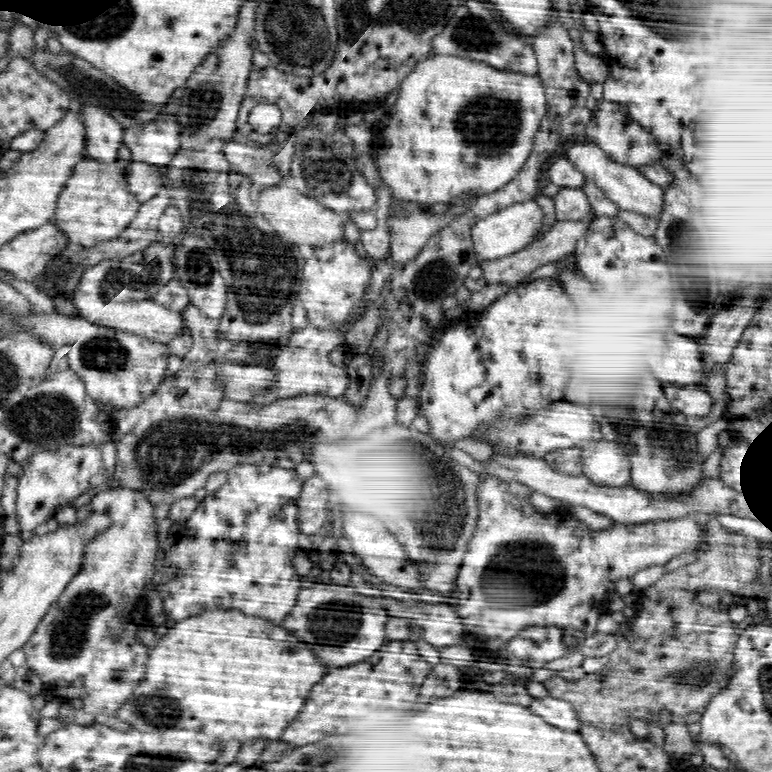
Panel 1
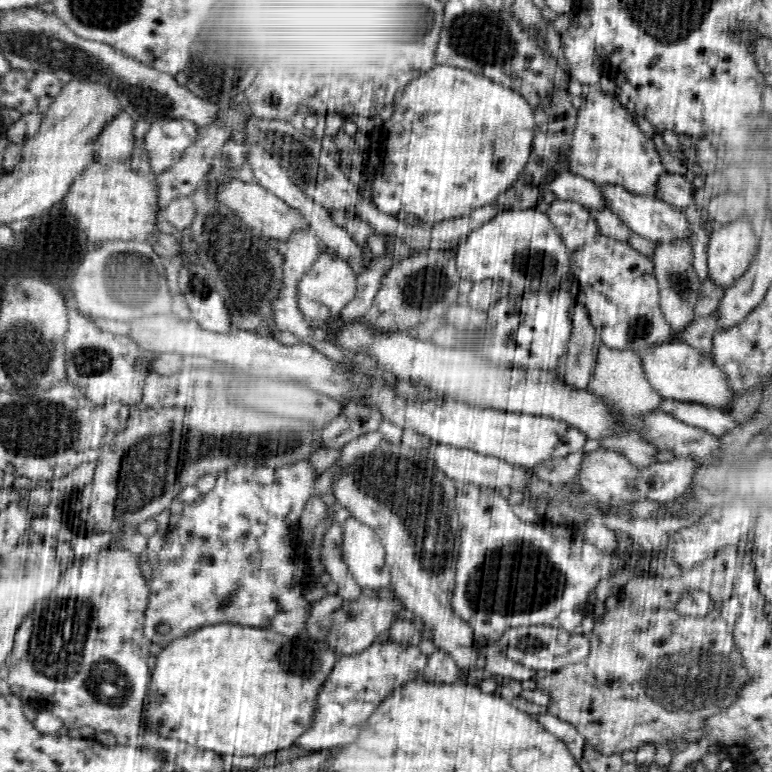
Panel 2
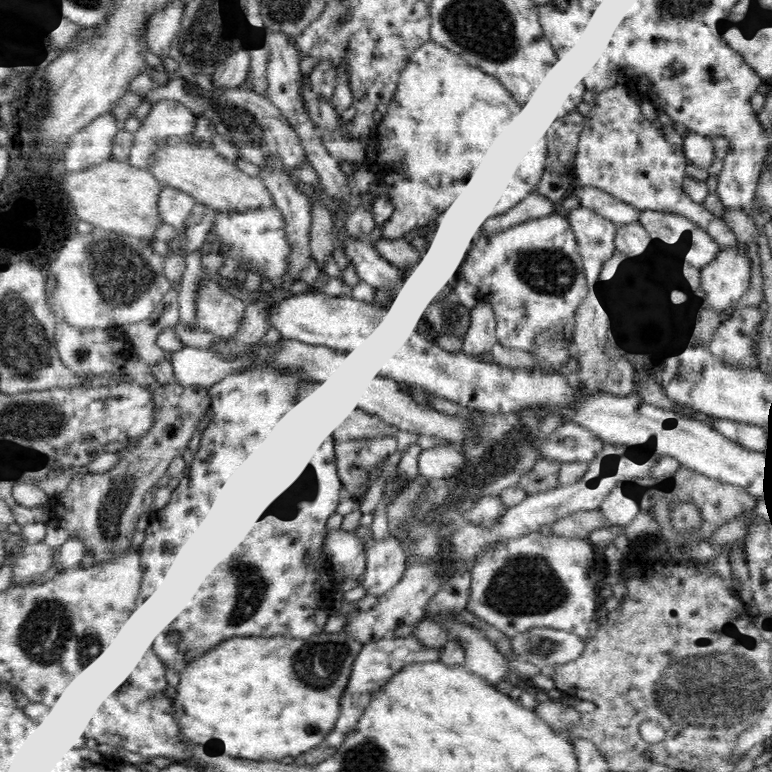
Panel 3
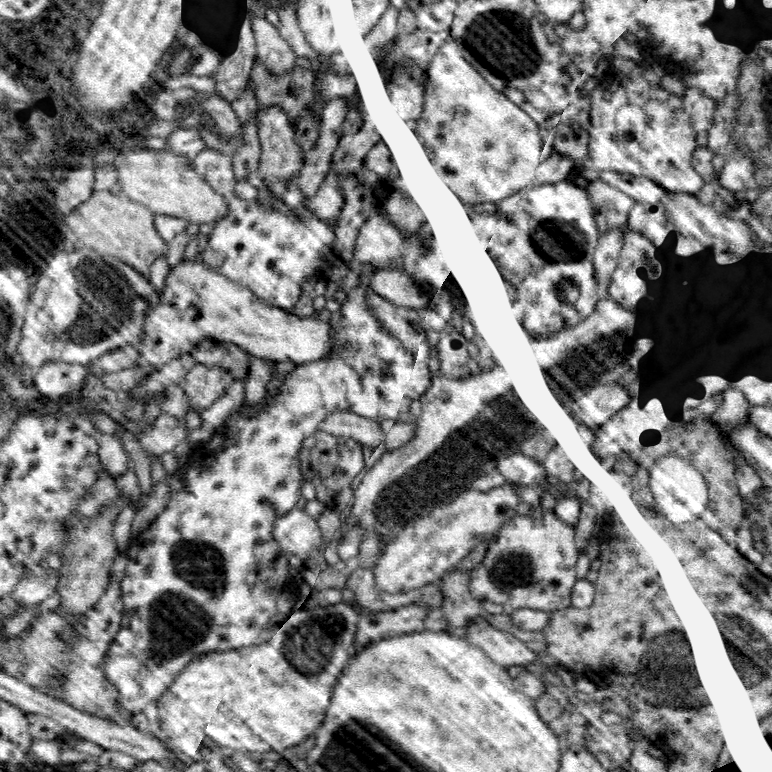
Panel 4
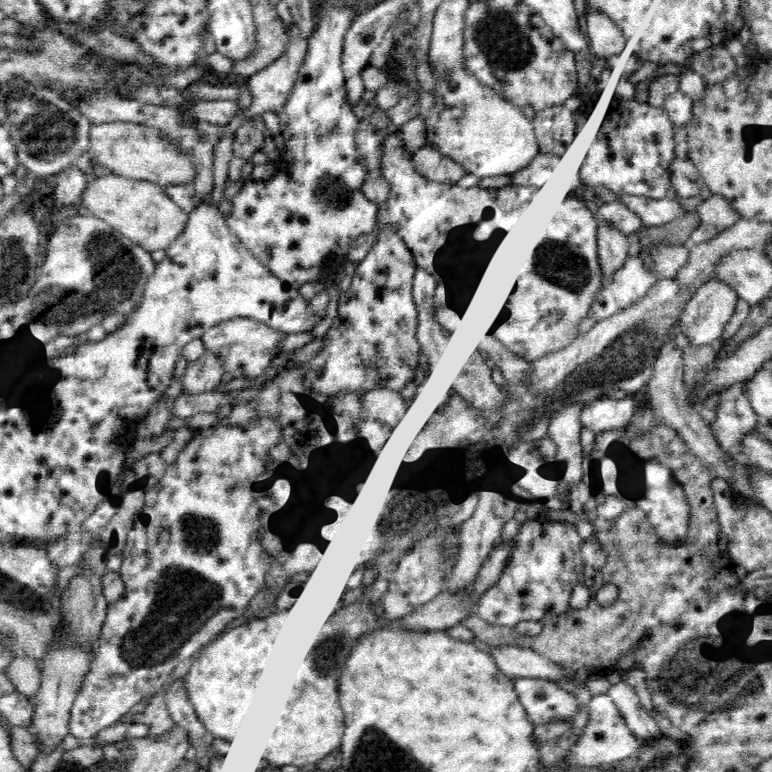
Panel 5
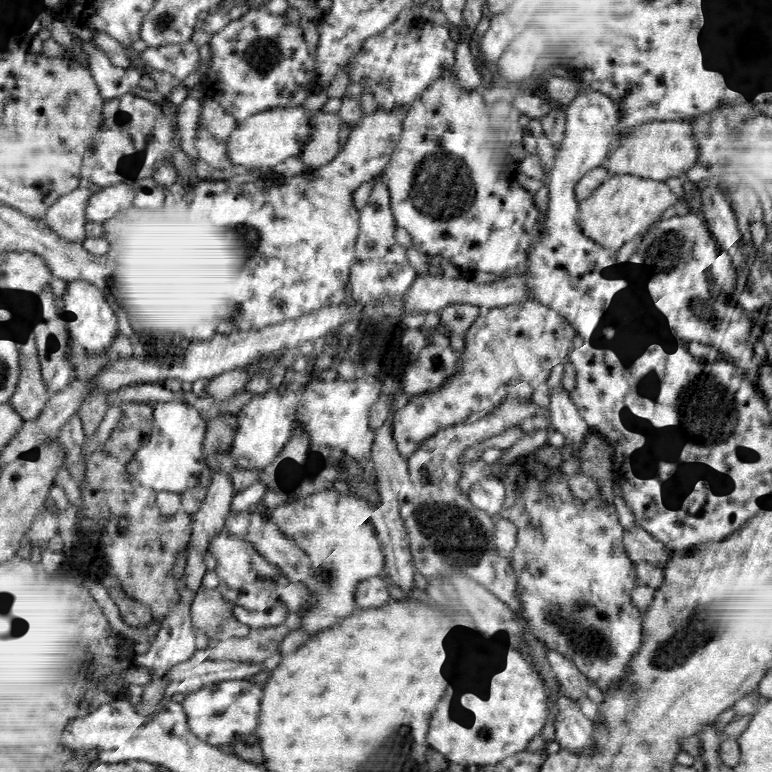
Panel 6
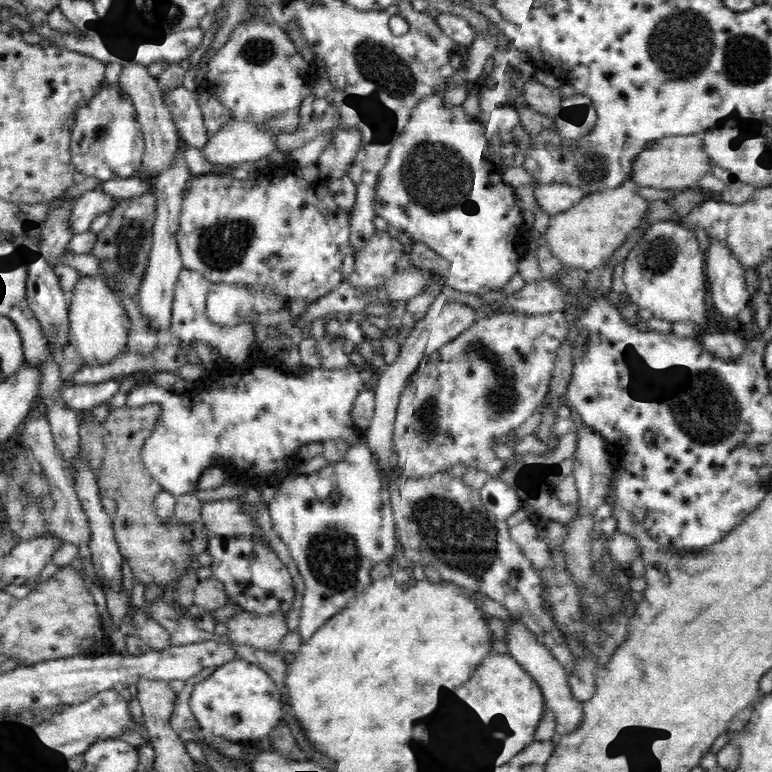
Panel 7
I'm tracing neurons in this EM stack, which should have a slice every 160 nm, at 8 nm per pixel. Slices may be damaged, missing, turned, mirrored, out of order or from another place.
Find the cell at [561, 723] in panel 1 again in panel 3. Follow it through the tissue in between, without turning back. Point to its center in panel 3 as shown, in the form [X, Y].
[592, 766]

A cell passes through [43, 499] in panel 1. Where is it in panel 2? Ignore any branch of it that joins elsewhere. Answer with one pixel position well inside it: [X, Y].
[13, 523]

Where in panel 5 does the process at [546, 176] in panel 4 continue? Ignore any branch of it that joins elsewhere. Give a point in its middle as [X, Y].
[546, 169]

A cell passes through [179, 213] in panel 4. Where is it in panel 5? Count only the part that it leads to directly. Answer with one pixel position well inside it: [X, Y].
[138, 152]

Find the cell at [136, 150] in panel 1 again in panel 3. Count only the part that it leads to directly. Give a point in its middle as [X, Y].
[166, 119]

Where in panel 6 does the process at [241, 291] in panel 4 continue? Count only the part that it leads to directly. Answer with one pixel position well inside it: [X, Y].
[694, 454]

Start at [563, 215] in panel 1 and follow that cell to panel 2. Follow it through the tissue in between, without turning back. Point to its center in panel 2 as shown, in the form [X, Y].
[576, 225]

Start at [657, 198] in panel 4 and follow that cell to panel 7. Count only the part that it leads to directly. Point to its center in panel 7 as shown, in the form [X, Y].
[85, 208]

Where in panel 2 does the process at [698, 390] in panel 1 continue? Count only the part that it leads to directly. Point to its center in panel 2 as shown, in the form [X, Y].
[699, 416]

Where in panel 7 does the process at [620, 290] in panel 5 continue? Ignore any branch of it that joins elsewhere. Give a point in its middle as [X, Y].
[188, 321]

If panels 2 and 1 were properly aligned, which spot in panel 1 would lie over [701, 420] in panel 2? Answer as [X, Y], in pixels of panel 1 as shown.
[710, 409]

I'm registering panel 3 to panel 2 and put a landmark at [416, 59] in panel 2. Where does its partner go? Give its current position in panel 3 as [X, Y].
[403, 49]

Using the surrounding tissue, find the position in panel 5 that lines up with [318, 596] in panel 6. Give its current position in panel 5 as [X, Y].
[453, 594]

